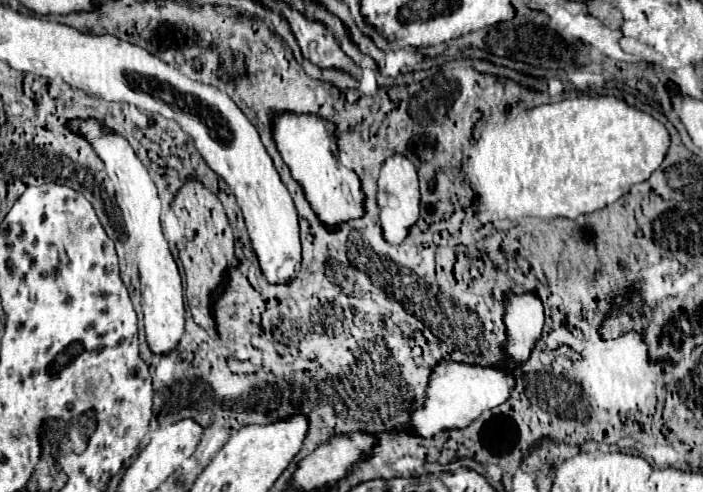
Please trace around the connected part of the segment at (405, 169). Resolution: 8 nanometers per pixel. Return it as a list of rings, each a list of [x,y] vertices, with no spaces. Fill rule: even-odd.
[[[393,155],[383,163],[379,175],[377,205],[381,209],[379,221],[383,229],[383,239],[391,245],[401,245],[409,235],[411,227],[419,221],[419,181],[417,181],[415,165],[407,157]]]

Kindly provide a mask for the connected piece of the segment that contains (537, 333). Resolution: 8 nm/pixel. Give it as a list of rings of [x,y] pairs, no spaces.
[[[507,293],[507,299],[509,305],[505,311],[505,325],[509,331],[509,339],[505,343],[505,351],[509,363],[505,369],[513,369],[531,355],[535,341],[541,337],[543,305],[533,293]]]

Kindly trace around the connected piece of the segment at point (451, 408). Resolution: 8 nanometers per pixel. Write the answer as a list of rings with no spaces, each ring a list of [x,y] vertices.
[[[443,361],[441,367],[443,371],[435,371],[431,375],[425,407],[413,411],[411,415],[413,427],[421,437],[433,437],[445,429],[459,429],[469,425],[485,409],[497,407],[503,401],[507,401],[513,389],[513,377],[505,373],[505,369],[487,369],[453,361]]]

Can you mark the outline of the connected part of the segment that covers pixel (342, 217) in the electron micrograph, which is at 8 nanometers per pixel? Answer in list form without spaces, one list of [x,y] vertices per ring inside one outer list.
[[[293,113],[277,115],[275,127],[273,127],[277,151],[281,153],[283,161],[289,165],[291,175],[301,183],[313,211],[329,227],[363,215],[363,191],[361,191],[359,177],[349,169],[341,169],[339,161],[329,151],[333,129],[335,127],[331,123],[319,117],[293,115]]]

